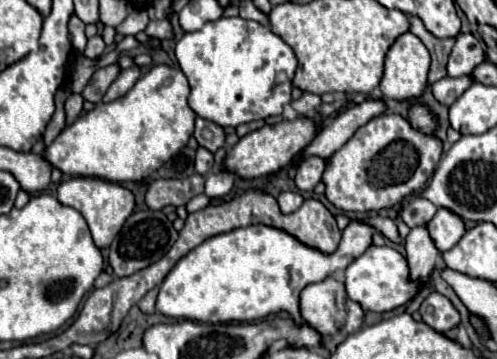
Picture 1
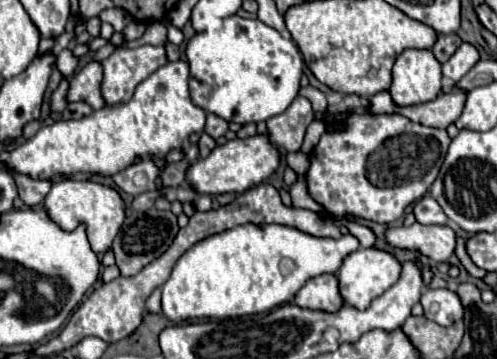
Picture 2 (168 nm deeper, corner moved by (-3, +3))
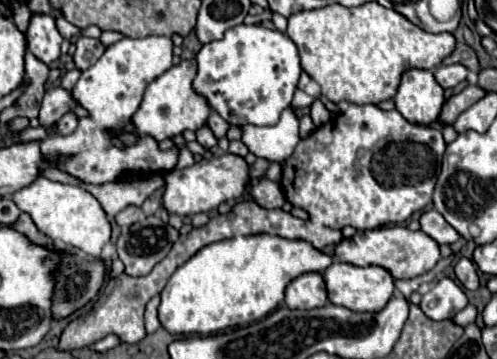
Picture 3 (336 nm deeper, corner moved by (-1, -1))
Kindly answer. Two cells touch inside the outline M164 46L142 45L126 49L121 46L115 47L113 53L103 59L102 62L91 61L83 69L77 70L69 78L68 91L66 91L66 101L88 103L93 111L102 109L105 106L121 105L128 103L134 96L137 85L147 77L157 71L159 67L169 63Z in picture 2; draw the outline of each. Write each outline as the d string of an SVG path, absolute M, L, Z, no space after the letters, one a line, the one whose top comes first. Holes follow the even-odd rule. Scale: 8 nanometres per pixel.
M149 44L136 47L135 49L126 49L121 46L115 47L113 53L101 62L103 76L100 82L100 94L104 98L105 106L128 103L134 96L136 87L141 81L144 81L151 73L157 71L159 67L169 63L164 48L164 46L157 47Z
M91 61L83 69L77 70L69 78L66 101L88 103L93 111L105 107L104 98L100 94L100 82L102 81L103 69L101 62Z

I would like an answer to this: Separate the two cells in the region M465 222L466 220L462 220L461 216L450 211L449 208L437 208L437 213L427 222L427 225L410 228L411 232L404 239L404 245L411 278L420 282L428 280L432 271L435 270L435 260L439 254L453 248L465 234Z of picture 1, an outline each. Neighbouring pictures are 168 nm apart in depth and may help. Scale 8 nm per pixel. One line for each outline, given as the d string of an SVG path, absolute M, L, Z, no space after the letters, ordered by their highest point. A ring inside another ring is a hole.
M437 208L433 219L427 222L427 229L439 253L450 250L459 242L466 232L465 222L449 208Z
M427 225L410 228L407 238L404 239L407 263L411 278L424 282L428 280L439 256L437 246L429 234Z

